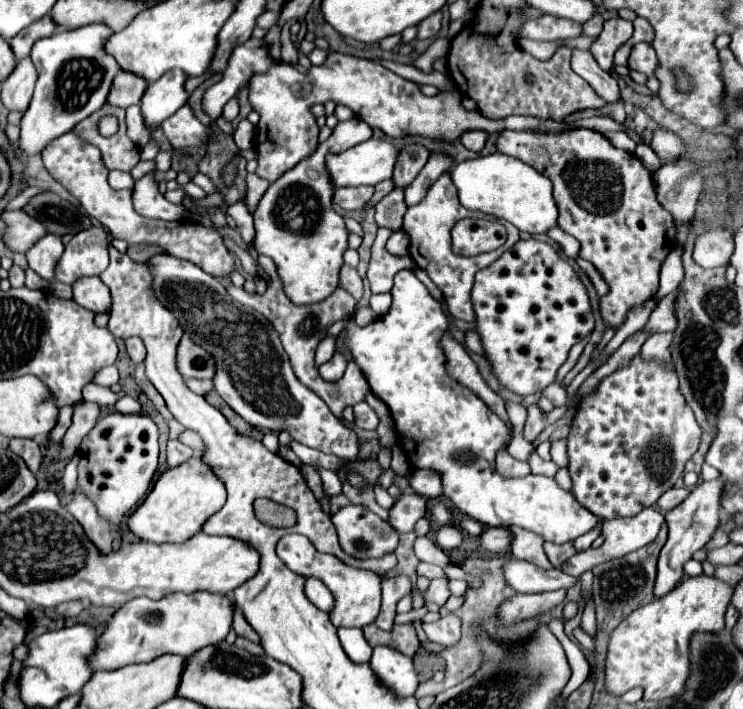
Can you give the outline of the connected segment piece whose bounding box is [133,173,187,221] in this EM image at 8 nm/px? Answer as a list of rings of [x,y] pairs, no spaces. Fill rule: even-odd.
[[[153,173],[139,179],[133,187],[133,205],[135,211],[143,217],[165,219],[165,221],[181,221],[187,217],[187,207],[179,207],[169,203],[161,193],[153,179]]]

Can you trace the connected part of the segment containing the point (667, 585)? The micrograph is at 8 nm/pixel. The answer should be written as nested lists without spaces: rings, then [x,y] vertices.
[[[713,479],[713,481],[701,481],[695,489],[691,489],[689,497],[677,505],[675,509],[665,513],[667,527],[669,527],[669,539],[665,547],[661,549],[659,557],[659,571],[657,571],[657,581],[655,581],[655,595],[663,597],[667,595],[683,577],[683,565],[691,559],[691,555],[699,549],[705,547],[705,543],[713,537],[717,523],[719,523],[719,507],[721,507],[721,497],[725,491],[725,479]]]

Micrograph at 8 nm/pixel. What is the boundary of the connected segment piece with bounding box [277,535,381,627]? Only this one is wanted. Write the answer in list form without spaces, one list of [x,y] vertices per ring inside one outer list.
[[[305,535],[281,537],[281,541],[277,543],[277,555],[291,571],[303,575],[305,579],[315,577],[327,585],[327,589],[333,593],[335,599],[335,605],[329,611],[329,621],[335,627],[365,627],[375,621],[381,607],[381,577],[377,577],[371,571],[349,567],[341,563],[337,557],[317,551]]]

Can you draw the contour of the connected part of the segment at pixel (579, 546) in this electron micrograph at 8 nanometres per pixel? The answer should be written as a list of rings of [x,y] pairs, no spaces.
[[[601,521],[597,523],[595,529],[591,529],[591,531],[585,533],[585,535],[581,535],[581,539],[575,539],[575,549],[577,549],[577,551],[585,551],[585,549],[589,549],[591,543],[593,543],[599,535],[601,535]]]

